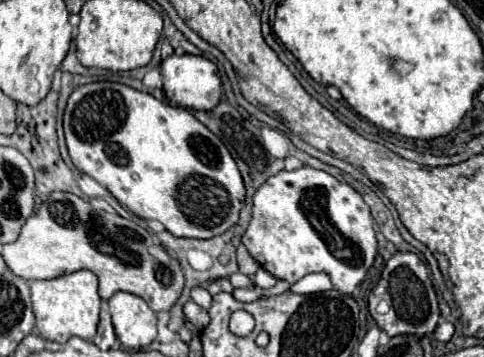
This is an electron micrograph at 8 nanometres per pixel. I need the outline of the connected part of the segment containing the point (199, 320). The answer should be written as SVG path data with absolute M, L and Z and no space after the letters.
M188 301L184 305L184 317L196 325L198 329L204 329L208 323L210 323L210 317L208 317L208 311L204 311L202 307L198 307L194 301Z

